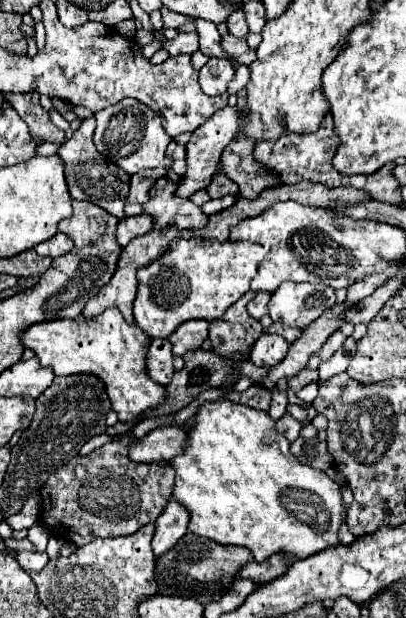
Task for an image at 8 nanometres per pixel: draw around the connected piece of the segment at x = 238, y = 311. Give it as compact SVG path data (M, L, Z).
M249 291L223 317L209 323L209 339L213 343L213 351L221 357L231 357L237 351L249 351L257 337L263 333L261 323L245 309L253 297L255 291Z

